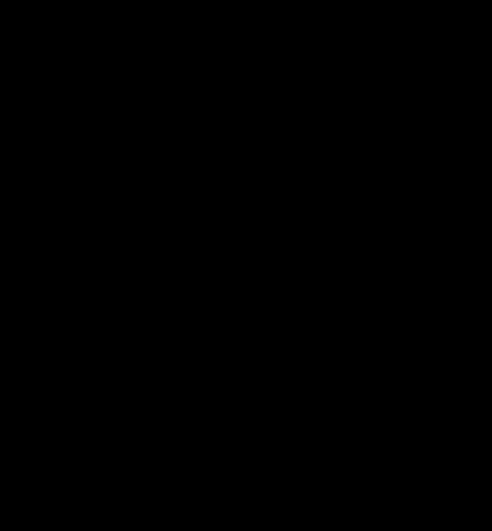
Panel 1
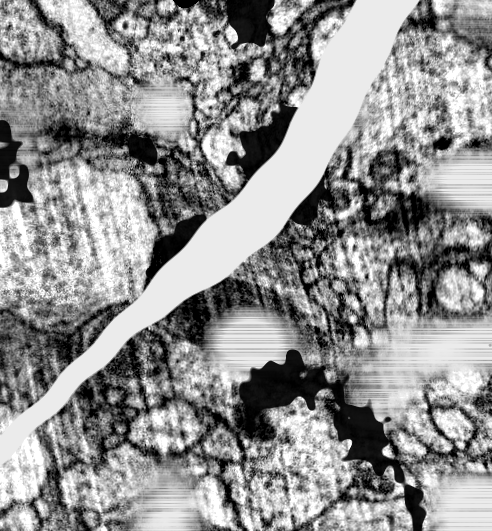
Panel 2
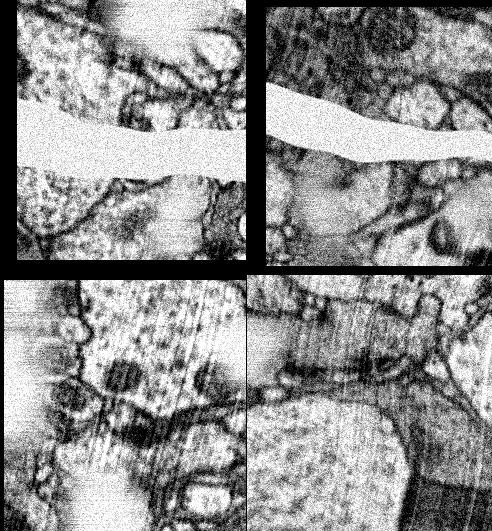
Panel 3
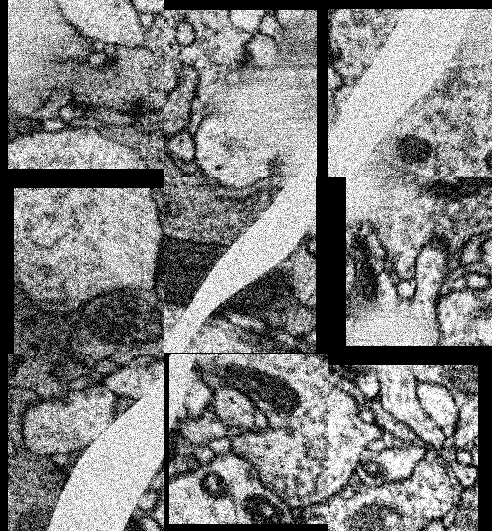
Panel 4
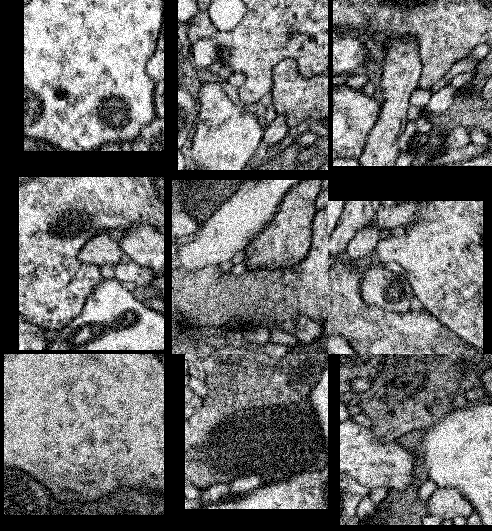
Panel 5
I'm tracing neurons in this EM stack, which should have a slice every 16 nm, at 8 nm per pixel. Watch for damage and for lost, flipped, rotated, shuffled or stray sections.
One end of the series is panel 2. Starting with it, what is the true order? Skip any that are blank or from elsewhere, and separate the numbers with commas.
2, 5, 3, 4

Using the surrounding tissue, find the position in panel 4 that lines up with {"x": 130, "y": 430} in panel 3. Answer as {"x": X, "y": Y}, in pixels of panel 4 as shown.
{"x": 436, "y": 185}

